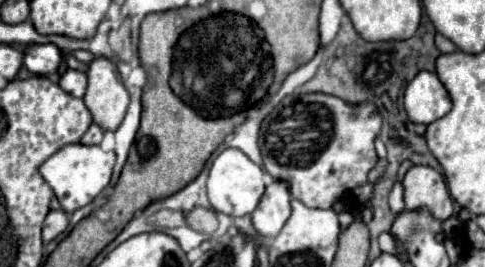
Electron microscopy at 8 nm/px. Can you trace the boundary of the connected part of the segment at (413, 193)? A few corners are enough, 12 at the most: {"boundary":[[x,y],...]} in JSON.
{"boundary":[[413,165],[403,177],[405,209],[429,209],[437,221],[453,215],[439,171]]}

